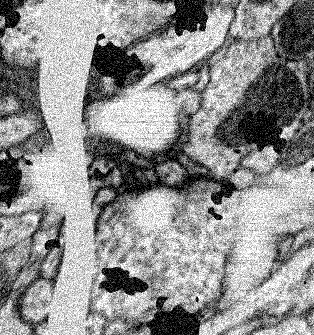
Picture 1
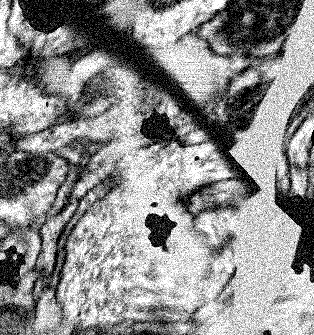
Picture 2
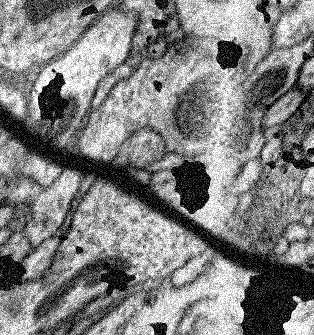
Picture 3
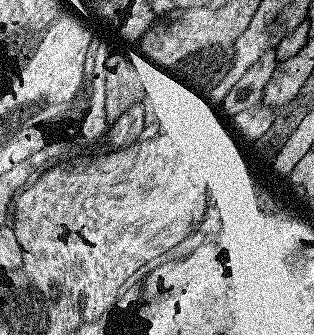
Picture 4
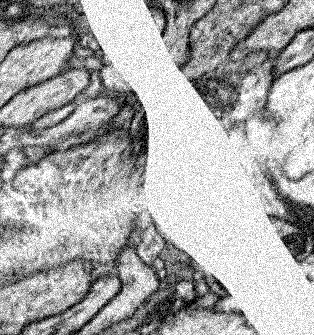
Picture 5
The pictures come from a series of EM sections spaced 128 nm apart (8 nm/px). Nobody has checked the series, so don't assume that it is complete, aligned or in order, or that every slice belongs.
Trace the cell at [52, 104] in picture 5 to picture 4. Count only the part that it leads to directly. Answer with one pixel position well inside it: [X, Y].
[0, 163]

